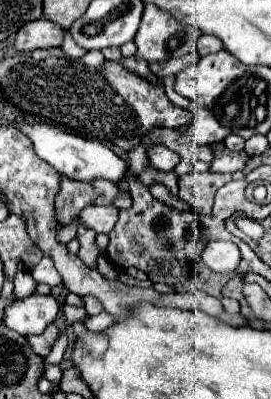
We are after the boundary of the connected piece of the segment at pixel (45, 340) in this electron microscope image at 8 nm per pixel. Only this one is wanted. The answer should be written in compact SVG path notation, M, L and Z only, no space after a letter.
M47 326L47 330L43 330L43 334L37 334L37 336L27 336L31 348L35 350L35 354L39 356L47 356L53 342L57 340L57 326Z

